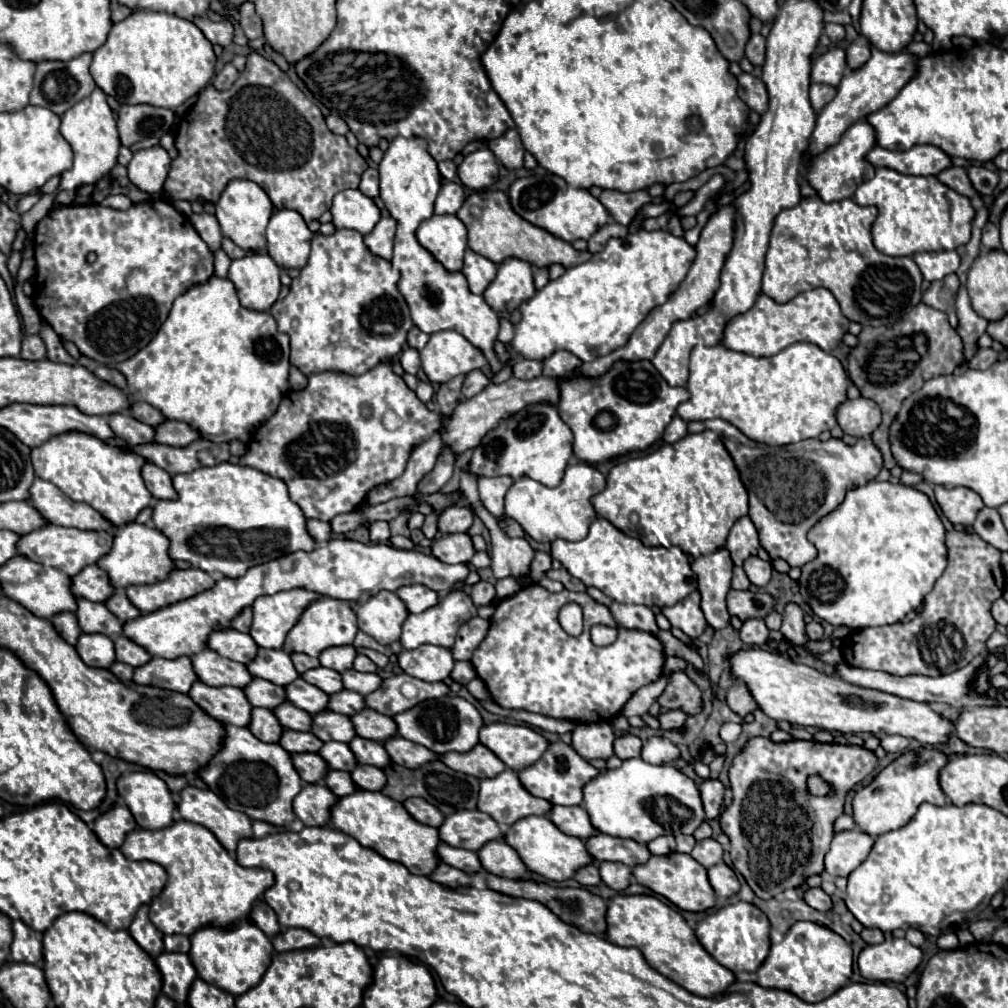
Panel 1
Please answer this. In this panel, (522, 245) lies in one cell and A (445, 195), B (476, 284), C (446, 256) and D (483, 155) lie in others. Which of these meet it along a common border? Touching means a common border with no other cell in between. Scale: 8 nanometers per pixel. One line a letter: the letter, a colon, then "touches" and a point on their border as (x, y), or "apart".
A: touches (462, 203)
B: touches (483, 256)
C: touches (465, 227)
D: touches (478, 190)

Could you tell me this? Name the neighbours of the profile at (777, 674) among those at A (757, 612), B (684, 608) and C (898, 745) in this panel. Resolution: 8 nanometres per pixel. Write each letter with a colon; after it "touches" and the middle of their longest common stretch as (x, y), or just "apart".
A: apart
B: apart
C: touches (896, 734)

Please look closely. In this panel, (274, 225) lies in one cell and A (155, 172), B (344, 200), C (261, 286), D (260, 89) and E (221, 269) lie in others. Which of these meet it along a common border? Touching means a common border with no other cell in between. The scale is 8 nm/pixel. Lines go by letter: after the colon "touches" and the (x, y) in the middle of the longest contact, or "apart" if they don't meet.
A: apart
B: apart
C: touches (274, 260)
D: touches (296, 212)
E: apart

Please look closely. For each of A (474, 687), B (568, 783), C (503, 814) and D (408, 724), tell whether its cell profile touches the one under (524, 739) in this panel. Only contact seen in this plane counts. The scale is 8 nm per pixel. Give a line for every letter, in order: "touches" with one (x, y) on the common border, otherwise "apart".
A: apart
B: touches (537, 760)
C: touches (512, 769)
D: touches (478, 734)

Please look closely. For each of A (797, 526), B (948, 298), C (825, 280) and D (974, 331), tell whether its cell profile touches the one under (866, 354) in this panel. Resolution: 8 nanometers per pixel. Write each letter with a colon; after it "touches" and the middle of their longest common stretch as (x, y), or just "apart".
A: touches (879, 449)
B: touches (934, 307)
C: touches (893, 322)
D: touches (963, 344)

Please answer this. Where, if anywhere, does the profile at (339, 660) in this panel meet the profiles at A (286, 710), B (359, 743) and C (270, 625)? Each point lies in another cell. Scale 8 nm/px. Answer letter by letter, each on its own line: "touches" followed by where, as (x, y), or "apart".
A: apart
B: apart
C: apart

